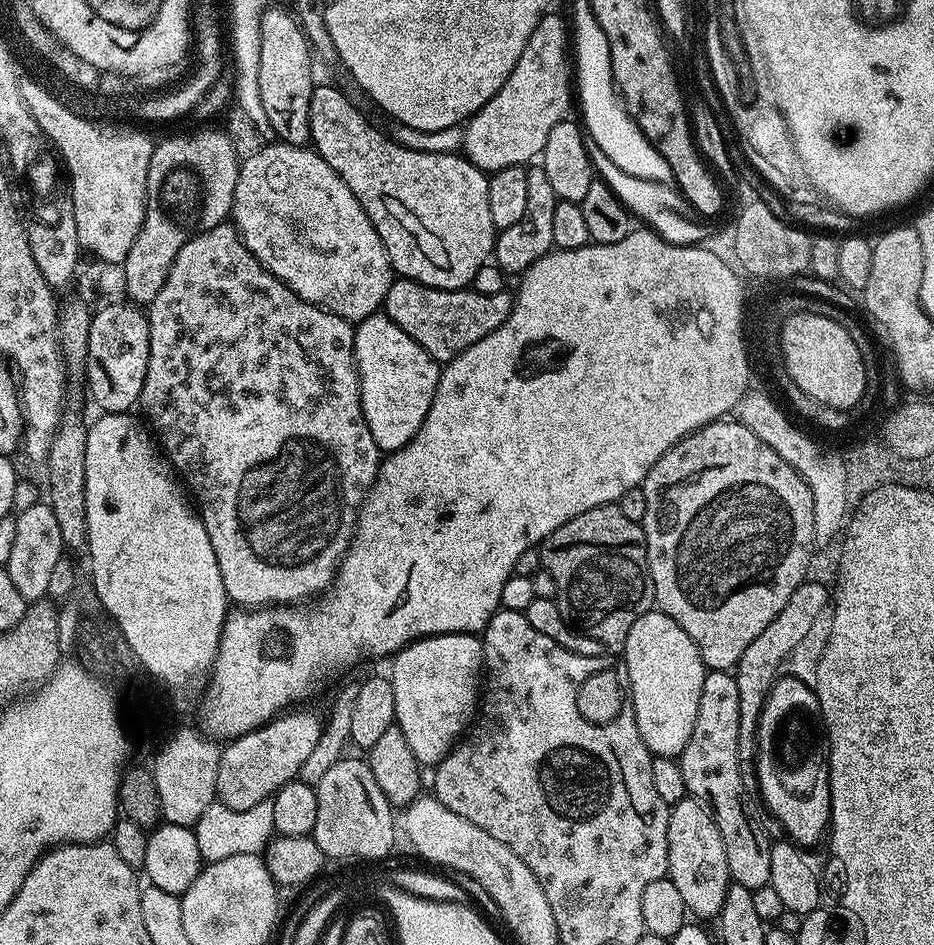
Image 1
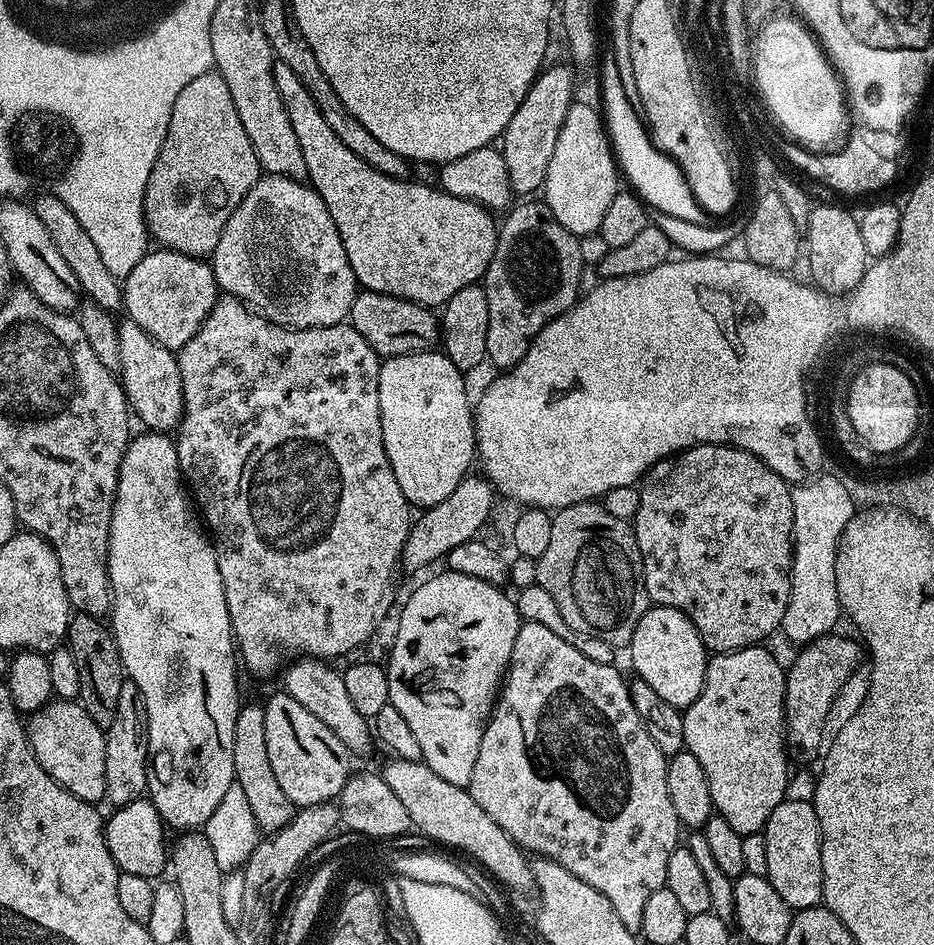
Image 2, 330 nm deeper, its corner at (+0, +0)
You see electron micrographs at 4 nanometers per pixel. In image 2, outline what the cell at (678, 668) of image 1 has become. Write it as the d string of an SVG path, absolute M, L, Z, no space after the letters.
M649 607L634 630L630 651L635 675L652 687L665 702L670 702L670 706L683 710L696 701L704 685L710 656L698 630L686 614L673 608Z

